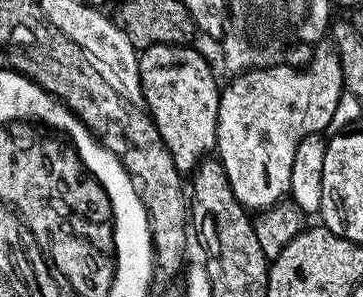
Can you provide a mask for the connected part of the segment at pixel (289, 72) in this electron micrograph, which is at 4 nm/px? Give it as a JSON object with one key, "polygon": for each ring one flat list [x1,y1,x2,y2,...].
{"polygon":[[324,45,313,49,311,60,303,68,277,64,261,70,247,70,245,74,235,75,232,83,221,89,215,153,224,166,234,196,249,211,259,212,277,205,288,194,294,151,306,136,327,131,334,108,338,108,338,100,346,92,342,64,335,49]]}

